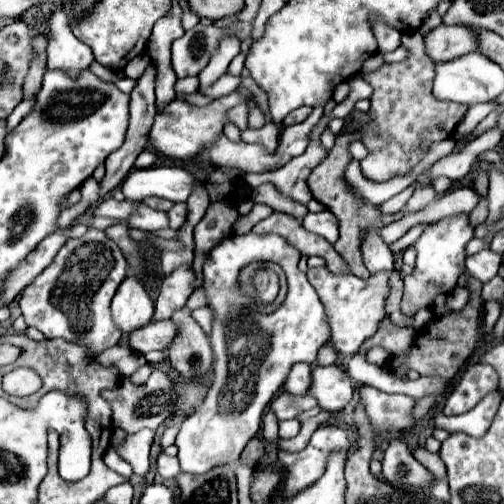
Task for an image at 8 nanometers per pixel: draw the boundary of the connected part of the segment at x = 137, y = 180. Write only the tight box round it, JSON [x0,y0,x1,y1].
[121,166,195,202]

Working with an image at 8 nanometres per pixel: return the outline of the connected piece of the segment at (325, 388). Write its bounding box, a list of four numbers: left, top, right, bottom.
[309,366,353,412]

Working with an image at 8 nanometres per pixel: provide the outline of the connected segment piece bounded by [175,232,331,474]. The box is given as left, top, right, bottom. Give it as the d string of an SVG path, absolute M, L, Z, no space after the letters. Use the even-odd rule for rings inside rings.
M253 232L243 234L243 236L231 234L231 236L223 238L223 242L219 242L207 256L207 262L202 267L202 274L205 276L203 288L207 292L209 308L213 308L215 316L217 316L215 324L213 324L213 332L211 332L211 346L213 346L217 360L215 360L215 370L213 370L213 386L209 388L205 402L201 404L199 410L195 410L191 416L187 416L179 426L175 444L179 448L177 456L179 456L183 472L205 474L213 466L233 464L235 460L239 460L245 444L259 432L263 410L273 400L273 396L281 390L293 364L297 364L297 362L313 364L317 358L317 350L325 342L329 342L331 332L329 332L329 326L325 324L323 304L319 302L315 288L307 282L307 276L303 272L299 272L299 268L297 268L299 258L301 258L299 252L293 250L293 246L287 244L281 236L277 236L277 234L257 236ZM251 262L279 262L285 272L288 292L283 304L273 314L267 314L267 316L259 314L255 300L243 296L235 288L239 270Z

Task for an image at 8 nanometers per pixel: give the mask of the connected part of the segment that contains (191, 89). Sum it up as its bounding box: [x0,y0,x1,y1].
[175,78,199,94]

